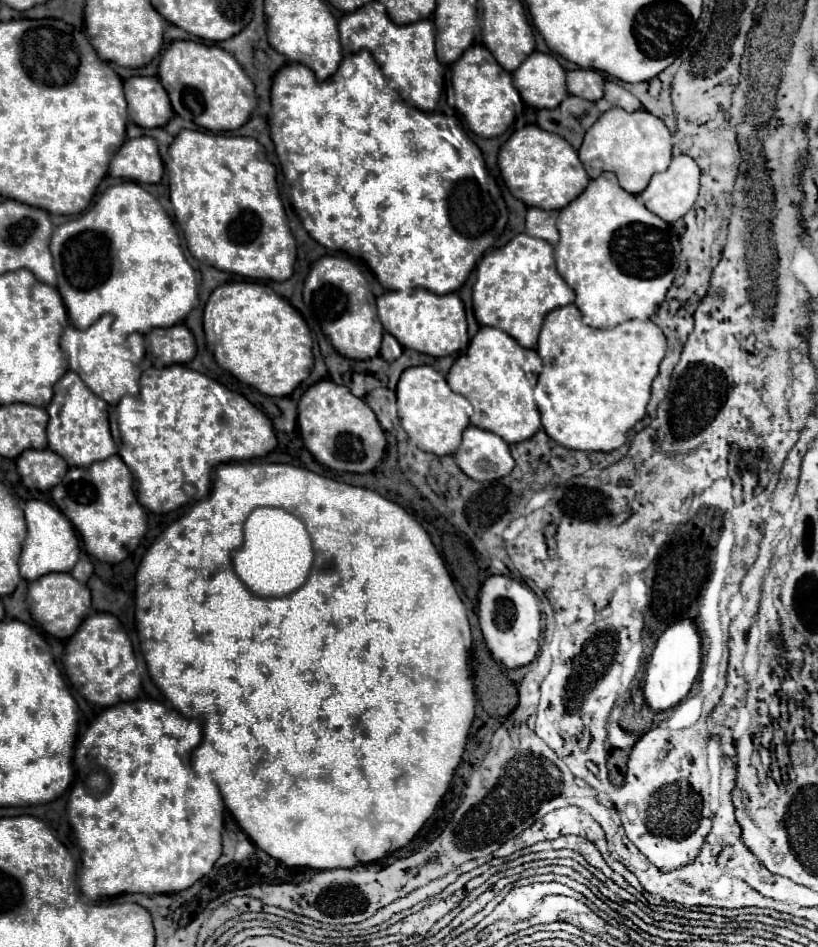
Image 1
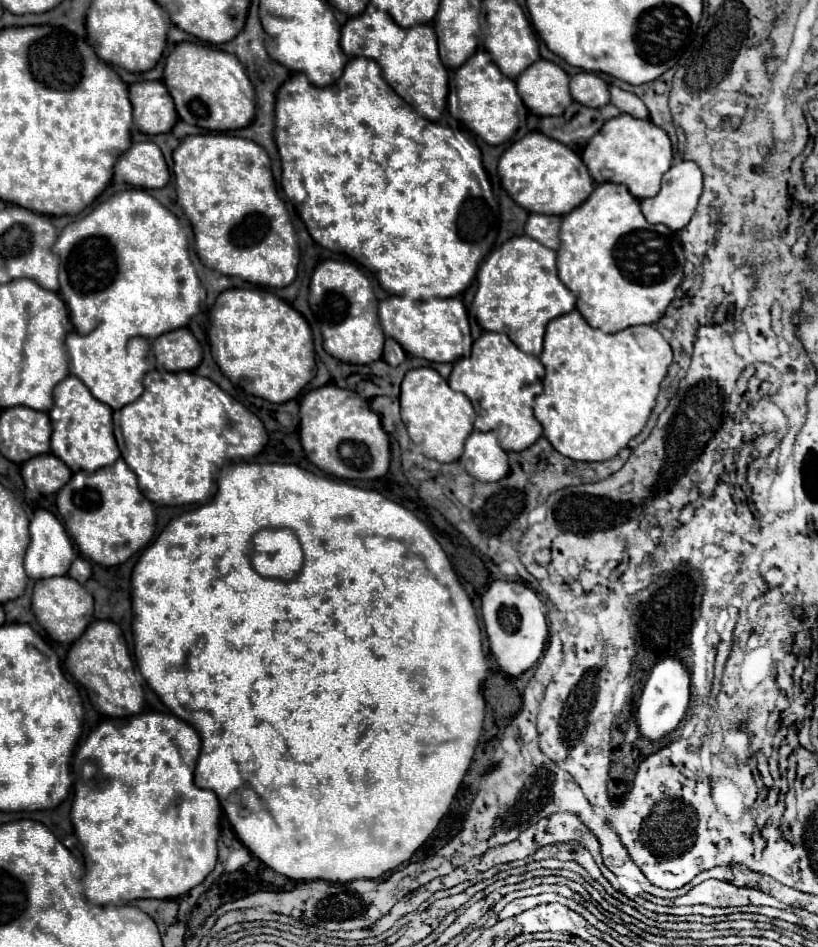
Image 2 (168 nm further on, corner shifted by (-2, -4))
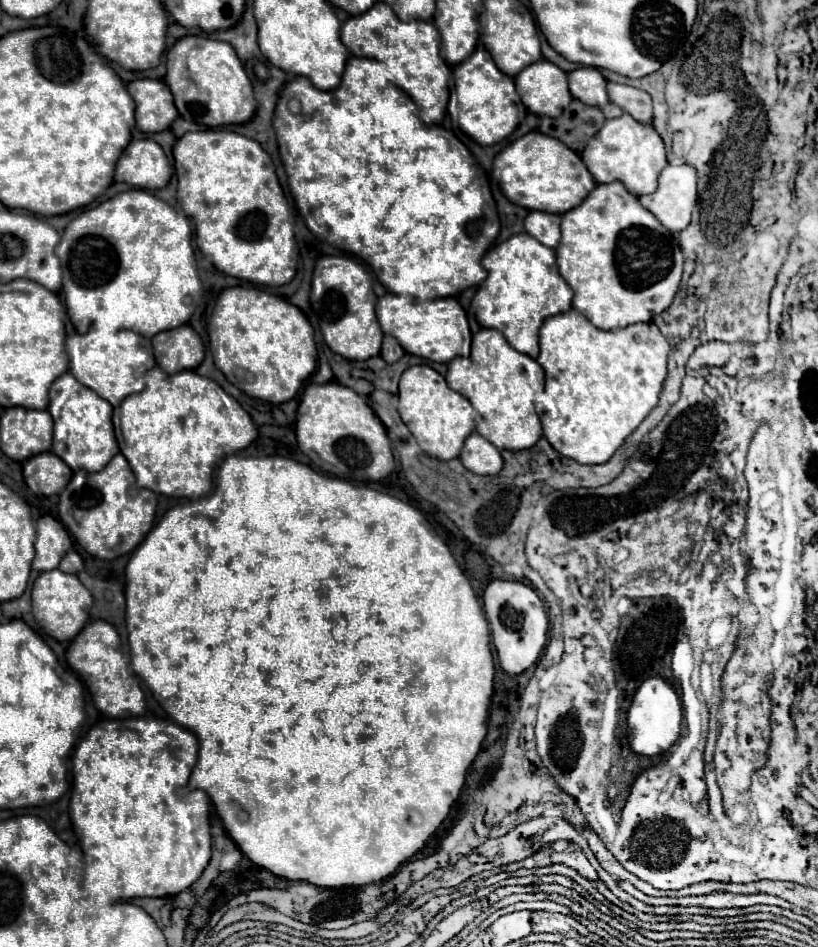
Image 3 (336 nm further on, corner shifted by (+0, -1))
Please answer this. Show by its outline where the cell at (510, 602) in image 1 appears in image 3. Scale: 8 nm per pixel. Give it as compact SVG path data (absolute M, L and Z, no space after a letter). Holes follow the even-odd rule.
M492 580L482 600L502 670L508 674L524 672L538 660L548 642L548 616L542 600L534 588L516 580Z

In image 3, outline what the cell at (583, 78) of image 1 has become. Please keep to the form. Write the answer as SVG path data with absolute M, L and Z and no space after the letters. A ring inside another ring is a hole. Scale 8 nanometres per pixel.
M578 68L568 74L570 92L576 100L582 100L590 106L606 106L608 94L606 94L606 80L596 68Z

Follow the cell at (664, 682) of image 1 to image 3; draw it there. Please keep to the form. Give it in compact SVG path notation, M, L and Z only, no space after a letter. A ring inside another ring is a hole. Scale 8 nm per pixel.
M652 676L642 682L636 690L632 706L628 710L628 728L630 728L630 746L636 754L656 756L666 752L680 736L682 728L682 704L678 690L662 676Z

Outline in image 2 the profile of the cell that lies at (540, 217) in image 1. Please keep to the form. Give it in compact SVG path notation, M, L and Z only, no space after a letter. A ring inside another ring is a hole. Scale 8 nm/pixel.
M530 215L524 229L528 237L556 251L560 245L560 239L558 239L560 223L562 223L562 217L556 217L556 215Z

